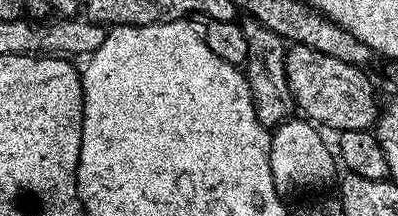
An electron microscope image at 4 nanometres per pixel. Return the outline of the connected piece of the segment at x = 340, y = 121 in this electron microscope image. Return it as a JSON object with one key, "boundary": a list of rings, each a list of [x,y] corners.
{"boundary":[[[292,45],[287,51],[285,60],[285,74],[288,77],[289,90],[296,107],[301,111],[304,119],[310,120],[320,128],[328,126],[332,132],[341,130],[371,130],[379,121],[381,101],[375,95],[375,86],[367,75],[366,69],[345,64],[345,60],[337,60],[337,56],[329,56],[325,52],[317,52],[317,48]]]}

